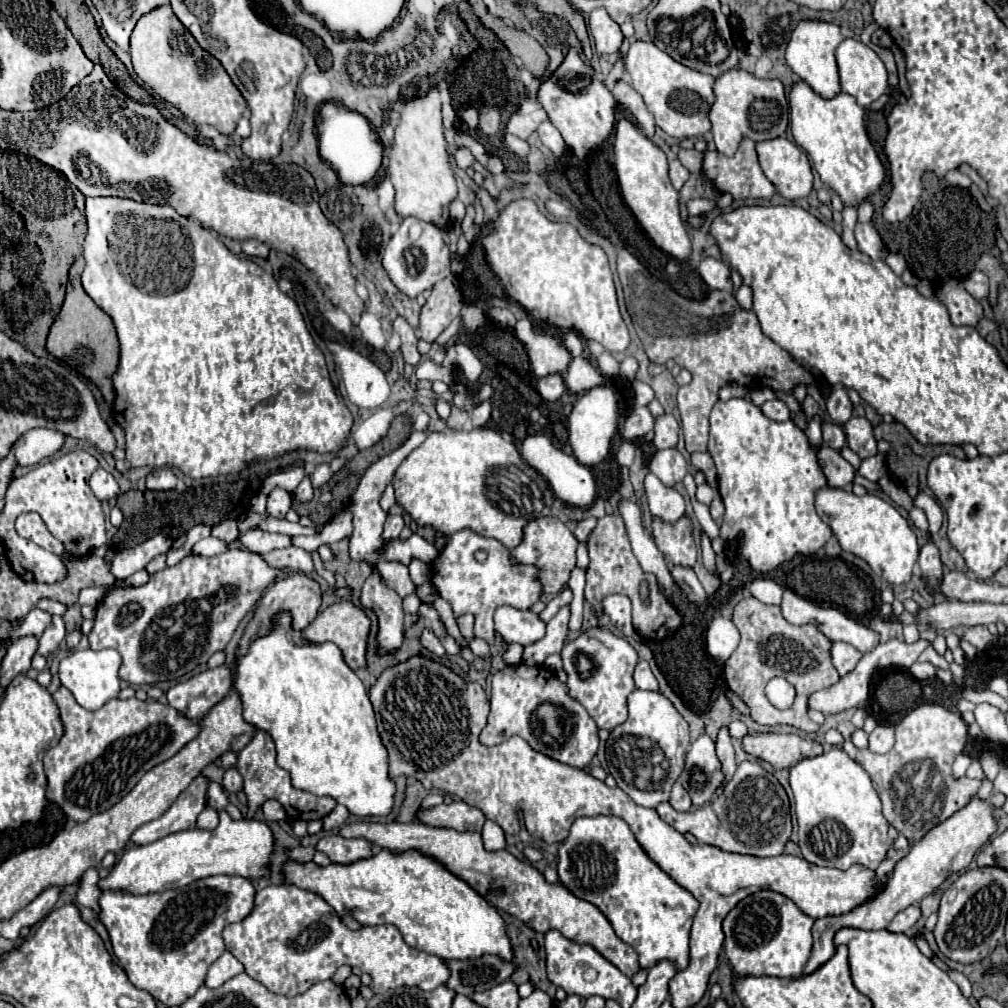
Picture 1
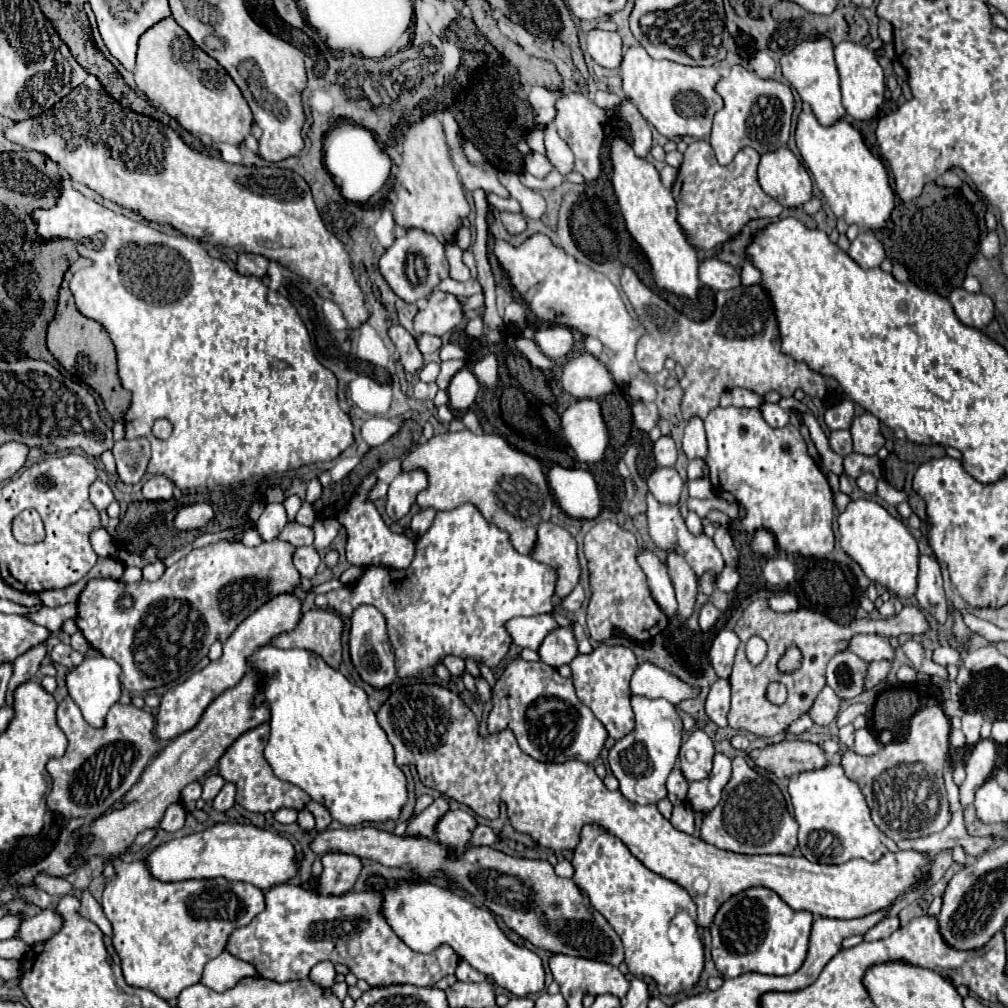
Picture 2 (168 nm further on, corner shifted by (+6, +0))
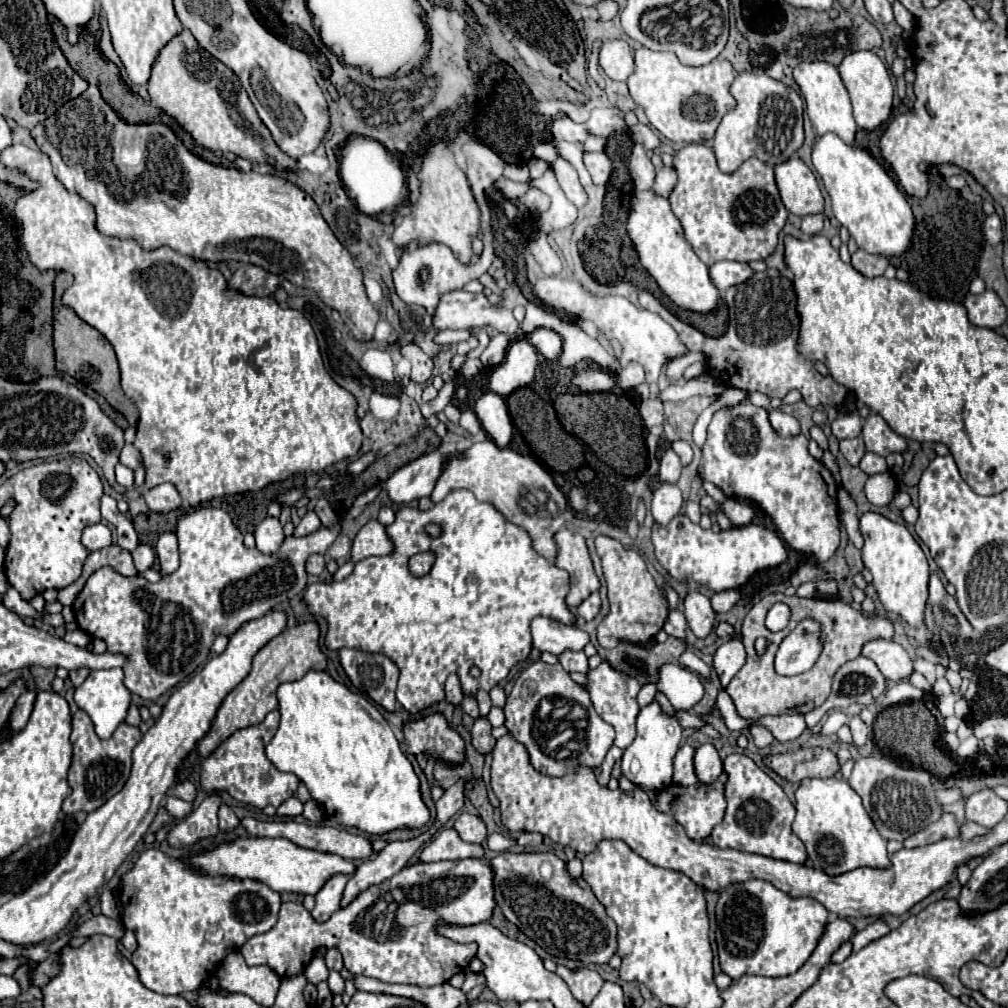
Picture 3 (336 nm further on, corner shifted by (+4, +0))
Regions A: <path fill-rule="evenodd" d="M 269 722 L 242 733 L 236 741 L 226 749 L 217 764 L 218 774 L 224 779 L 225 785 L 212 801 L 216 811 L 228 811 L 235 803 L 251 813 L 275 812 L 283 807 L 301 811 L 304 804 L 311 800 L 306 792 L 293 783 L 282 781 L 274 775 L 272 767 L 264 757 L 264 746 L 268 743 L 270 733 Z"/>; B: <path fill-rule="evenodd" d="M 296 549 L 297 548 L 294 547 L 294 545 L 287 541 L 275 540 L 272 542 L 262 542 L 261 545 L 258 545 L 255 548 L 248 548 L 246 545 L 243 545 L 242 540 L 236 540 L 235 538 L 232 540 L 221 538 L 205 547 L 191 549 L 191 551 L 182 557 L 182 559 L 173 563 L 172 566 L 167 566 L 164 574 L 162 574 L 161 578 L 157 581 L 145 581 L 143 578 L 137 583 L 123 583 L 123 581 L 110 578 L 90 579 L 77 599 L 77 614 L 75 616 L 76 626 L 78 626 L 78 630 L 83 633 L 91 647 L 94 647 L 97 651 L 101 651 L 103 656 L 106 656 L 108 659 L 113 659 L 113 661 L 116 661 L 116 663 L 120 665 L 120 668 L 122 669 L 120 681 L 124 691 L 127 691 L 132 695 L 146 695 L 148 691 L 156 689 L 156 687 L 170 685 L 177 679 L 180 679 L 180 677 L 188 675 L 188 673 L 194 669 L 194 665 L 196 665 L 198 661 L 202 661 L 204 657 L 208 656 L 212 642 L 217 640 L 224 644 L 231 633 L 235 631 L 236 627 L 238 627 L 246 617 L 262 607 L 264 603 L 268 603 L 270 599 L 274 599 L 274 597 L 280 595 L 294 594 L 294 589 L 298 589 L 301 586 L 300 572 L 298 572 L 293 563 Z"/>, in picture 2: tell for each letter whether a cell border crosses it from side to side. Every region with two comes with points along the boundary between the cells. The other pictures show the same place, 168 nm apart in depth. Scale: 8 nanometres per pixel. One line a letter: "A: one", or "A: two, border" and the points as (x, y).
A: two, border (225, 783), (231, 782), (234, 785), (235, 802)
B: one

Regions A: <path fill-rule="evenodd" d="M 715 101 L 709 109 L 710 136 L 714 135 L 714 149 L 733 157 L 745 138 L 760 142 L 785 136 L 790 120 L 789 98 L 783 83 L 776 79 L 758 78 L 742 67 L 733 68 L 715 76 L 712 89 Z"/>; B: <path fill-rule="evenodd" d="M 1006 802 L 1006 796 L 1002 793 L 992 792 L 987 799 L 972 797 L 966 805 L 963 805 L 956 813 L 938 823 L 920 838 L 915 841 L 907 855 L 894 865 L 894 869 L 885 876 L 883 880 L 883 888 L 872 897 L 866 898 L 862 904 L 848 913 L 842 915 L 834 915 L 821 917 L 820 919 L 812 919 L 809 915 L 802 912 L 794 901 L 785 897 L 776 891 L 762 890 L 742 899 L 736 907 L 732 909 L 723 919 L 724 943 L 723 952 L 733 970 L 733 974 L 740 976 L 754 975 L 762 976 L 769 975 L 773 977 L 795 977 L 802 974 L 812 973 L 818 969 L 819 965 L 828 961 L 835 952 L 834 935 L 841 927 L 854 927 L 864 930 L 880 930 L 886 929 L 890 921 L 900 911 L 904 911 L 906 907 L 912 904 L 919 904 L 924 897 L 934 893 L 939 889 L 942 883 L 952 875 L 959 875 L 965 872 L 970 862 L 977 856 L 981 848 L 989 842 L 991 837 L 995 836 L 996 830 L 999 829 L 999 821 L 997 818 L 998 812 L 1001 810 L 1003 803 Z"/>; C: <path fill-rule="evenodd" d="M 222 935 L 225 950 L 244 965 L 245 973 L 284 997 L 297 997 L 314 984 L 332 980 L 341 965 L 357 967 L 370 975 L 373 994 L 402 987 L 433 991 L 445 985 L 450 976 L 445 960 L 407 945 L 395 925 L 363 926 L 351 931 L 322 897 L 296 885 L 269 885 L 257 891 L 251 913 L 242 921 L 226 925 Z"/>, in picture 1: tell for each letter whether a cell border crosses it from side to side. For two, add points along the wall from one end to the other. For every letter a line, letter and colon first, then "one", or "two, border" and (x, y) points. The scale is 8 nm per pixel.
A: one
B: two, border (814, 920), (810, 930), (812, 936), (811, 952), (803, 967), (803, 973)
C: one

